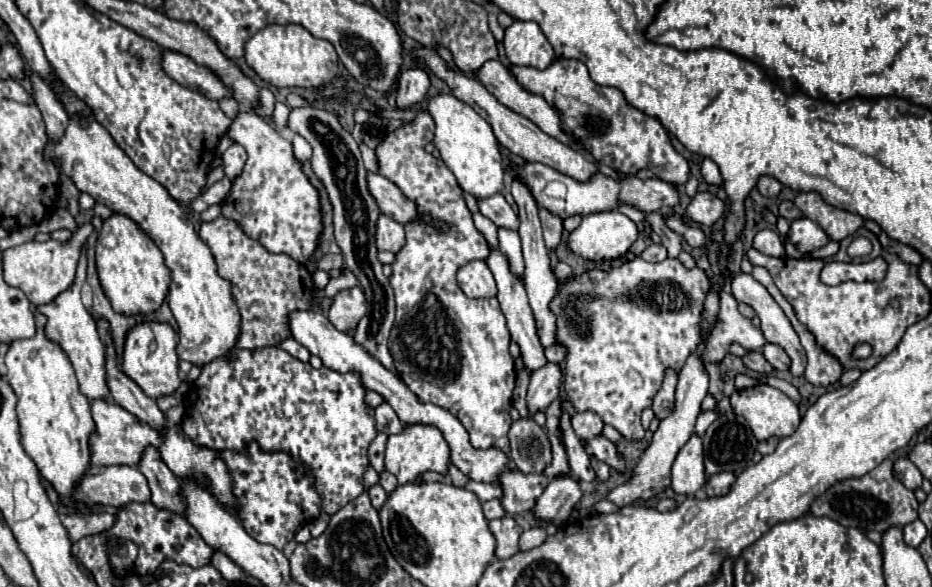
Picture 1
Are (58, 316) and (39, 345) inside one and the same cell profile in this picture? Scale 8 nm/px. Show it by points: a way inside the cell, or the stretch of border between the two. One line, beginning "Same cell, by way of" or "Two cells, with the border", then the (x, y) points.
Two cells, with the border (35, 313), (43, 314), (46, 317), (44, 334), (50, 342), (58, 344), (62, 352), (66, 354), (71, 365), (74, 367), (79, 383)

